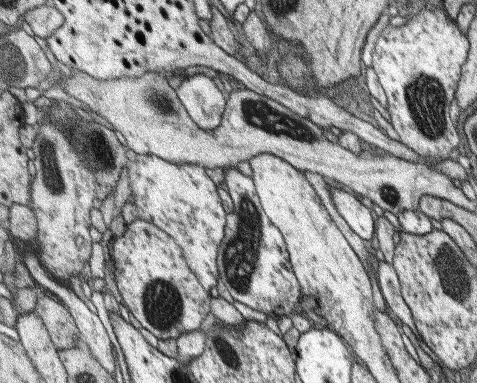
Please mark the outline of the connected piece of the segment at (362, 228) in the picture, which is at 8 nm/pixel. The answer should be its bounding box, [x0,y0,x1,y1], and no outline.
[330,187,377,239]

